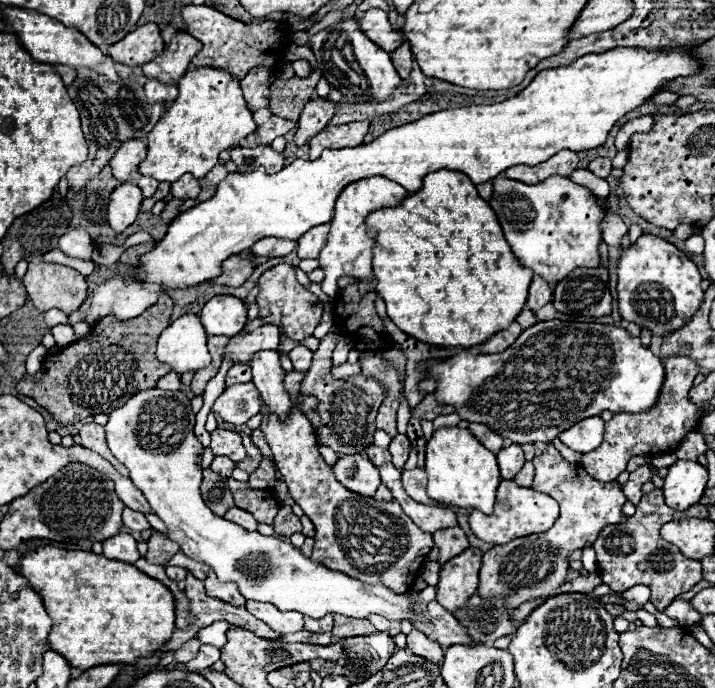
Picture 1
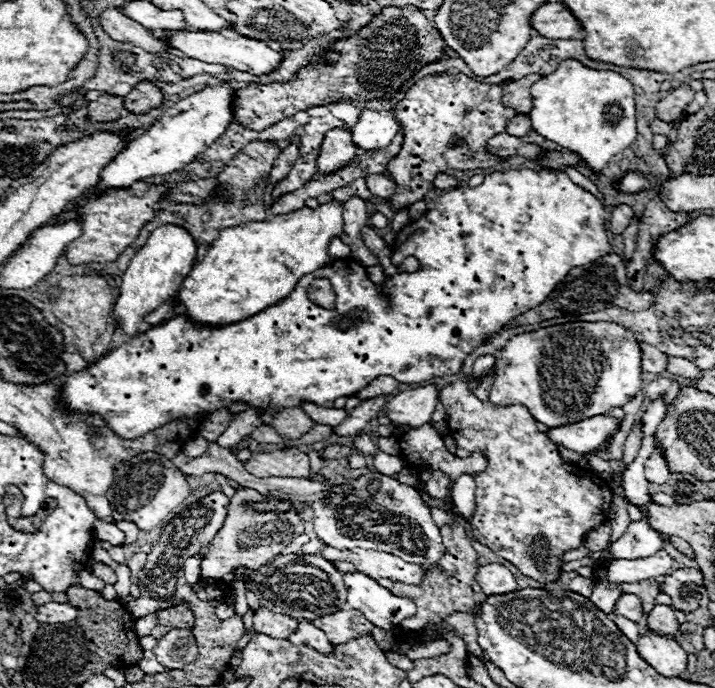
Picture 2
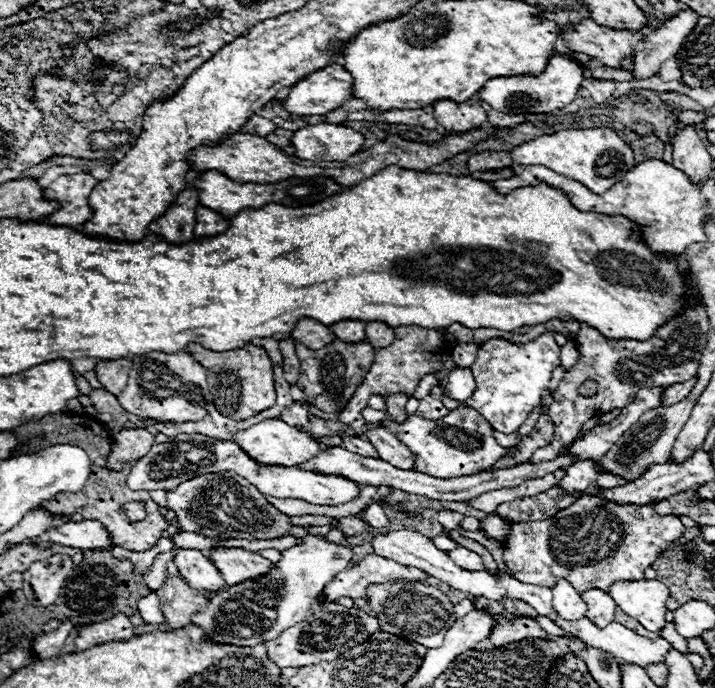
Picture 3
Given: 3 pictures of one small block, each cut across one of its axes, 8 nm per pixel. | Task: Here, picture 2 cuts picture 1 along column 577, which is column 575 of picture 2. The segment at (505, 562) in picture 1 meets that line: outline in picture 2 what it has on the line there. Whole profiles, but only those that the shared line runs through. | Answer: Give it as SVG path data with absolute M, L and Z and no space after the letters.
M458 380L454 384L448 384L440 390L440 402L446 410L446 422L450 436L456 440L456 456L466 458L476 450L486 452L488 456L488 470L476 472L476 512L470 518L470 530L474 538L484 546L488 546L492 552L514 564L524 576L550 584L558 582L562 574L562 554L576 550L584 544L584 538L594 528L608 522L610 512L610 500L614 492L608 488L608 484L594 476L594 472L588 472L576 464L566 462L560 454L554 442L546 434L538 430L538 420L526 410L526 406L514 404L514 406L492 406L490 402L478 400L468 386Z

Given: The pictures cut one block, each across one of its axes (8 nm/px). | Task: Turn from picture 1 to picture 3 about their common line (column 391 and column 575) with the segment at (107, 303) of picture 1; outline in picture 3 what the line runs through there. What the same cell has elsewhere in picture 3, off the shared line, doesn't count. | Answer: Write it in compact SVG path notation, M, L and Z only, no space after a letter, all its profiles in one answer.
M586 128L586 130L562 130L552 136L540 136L512 150L512 170L520 174L526 166L540 164L558 174L570 176L590 188L594 194L610 190L622 176L636 166L632 148L618 138L610 128Z

